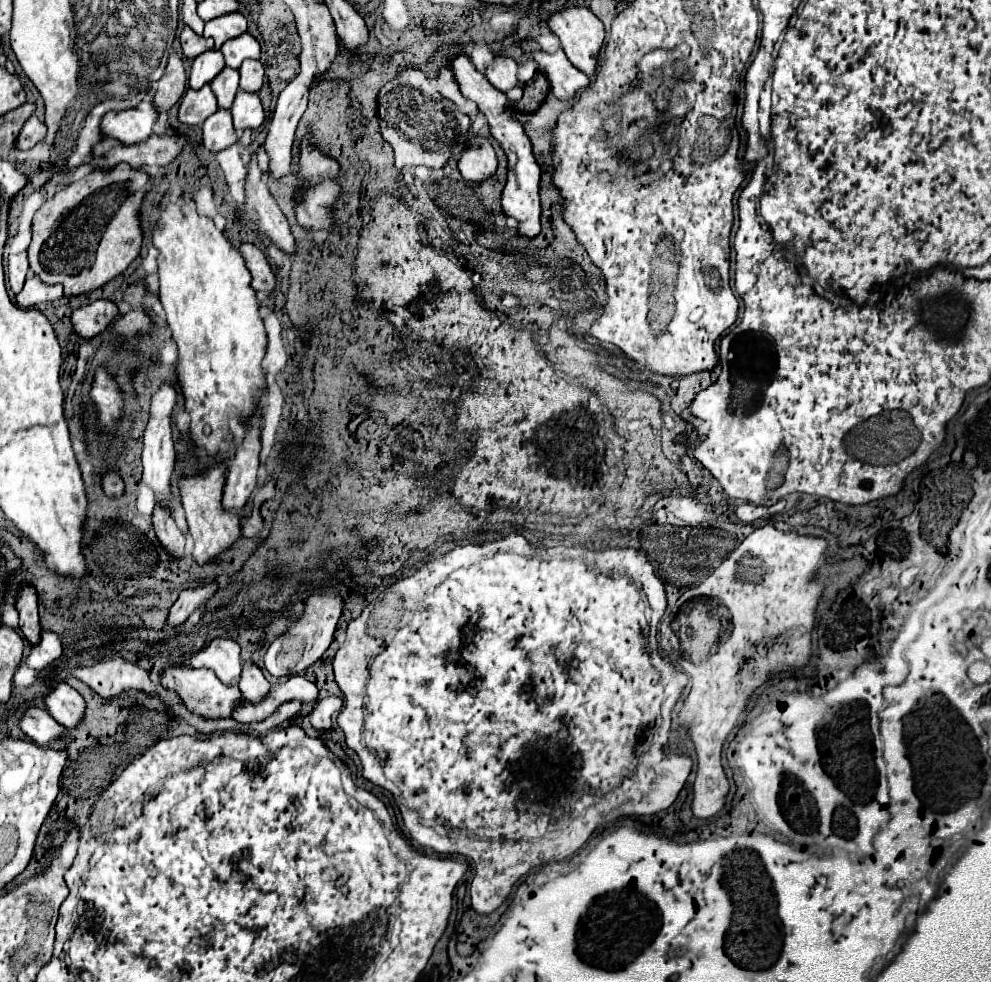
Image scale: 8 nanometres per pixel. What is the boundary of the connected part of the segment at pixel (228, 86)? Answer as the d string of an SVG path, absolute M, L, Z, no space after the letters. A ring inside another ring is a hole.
M225 66L223 72L209 84L213 94L215 94L215 98L217 98L217 106L221 110L229 110L231 108L233 98L235 98L237 90L239 90L239 86L237 86L237 72L239 70L229 70Z

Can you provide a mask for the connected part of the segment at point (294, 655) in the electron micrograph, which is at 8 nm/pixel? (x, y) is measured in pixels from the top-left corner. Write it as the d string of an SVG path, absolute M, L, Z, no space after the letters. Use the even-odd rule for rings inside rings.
M319 592L315 596L305 598L305 610L299 616L299 620L295 620L285 634L277 636L271 642L271 646L265 654L267 672L271 676L283 678L283 676L289 676L289 674L303 672L307 666L317 662L323 656L323 652L329 648L329 644L333 642L333 632L335 632L339 616L343 612L343 604L345 602L337 592L327 592L327 594Z

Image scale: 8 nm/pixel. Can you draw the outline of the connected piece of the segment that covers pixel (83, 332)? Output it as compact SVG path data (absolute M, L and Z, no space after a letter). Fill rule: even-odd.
M95 300L83 308L77 308L71 314L71 328L77 336L91 340L93 336L101 334L109 322L117 316L117 306L109 300Z

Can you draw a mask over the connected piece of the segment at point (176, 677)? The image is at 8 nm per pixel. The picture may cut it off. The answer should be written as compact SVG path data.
M173 664L161 670L161 684L169 690L175 690L181 694L181 700L185 700L185 706L189 710L197 710L199 714L205 714L205 718L231 718L233 704L241 698L241 690L237 686L223 684L211 670L207 668L191 668L185 664Z

